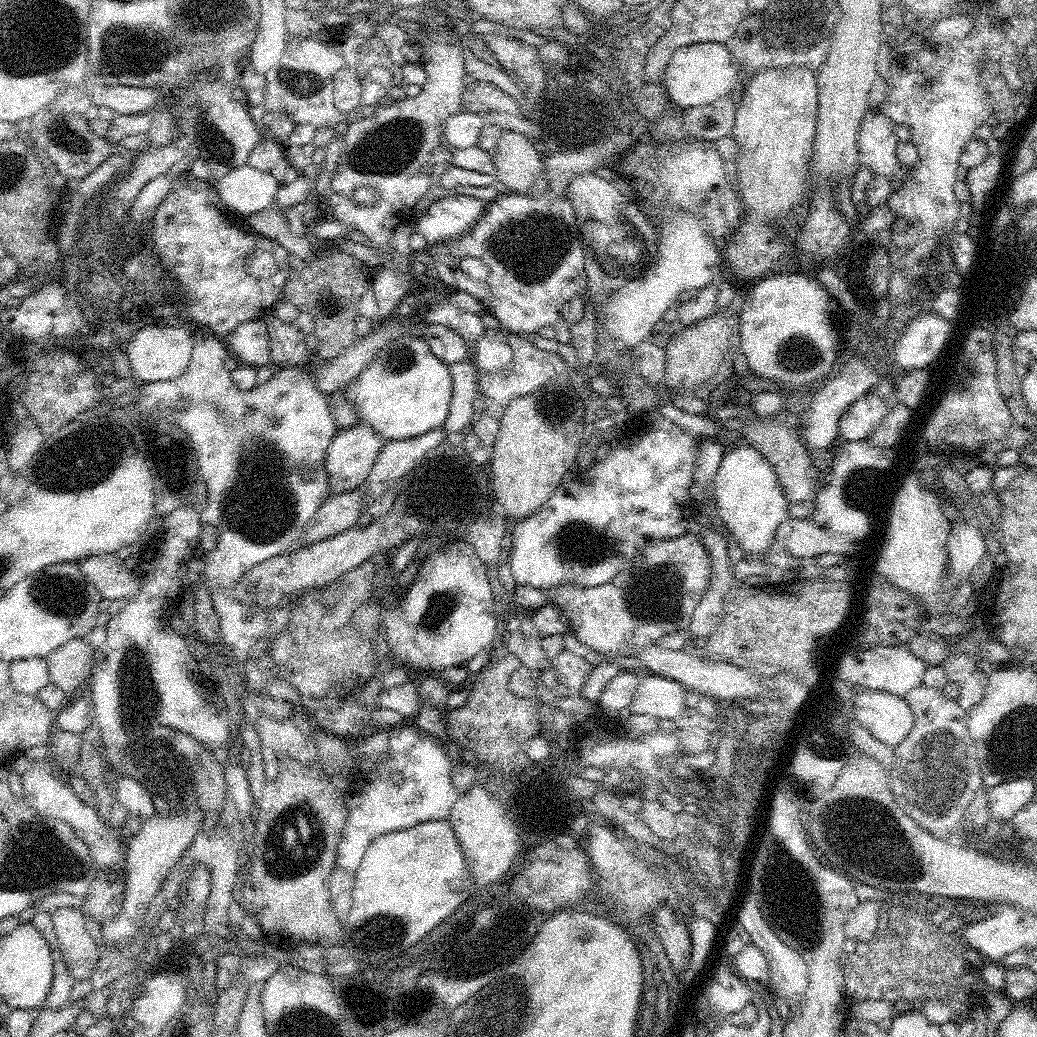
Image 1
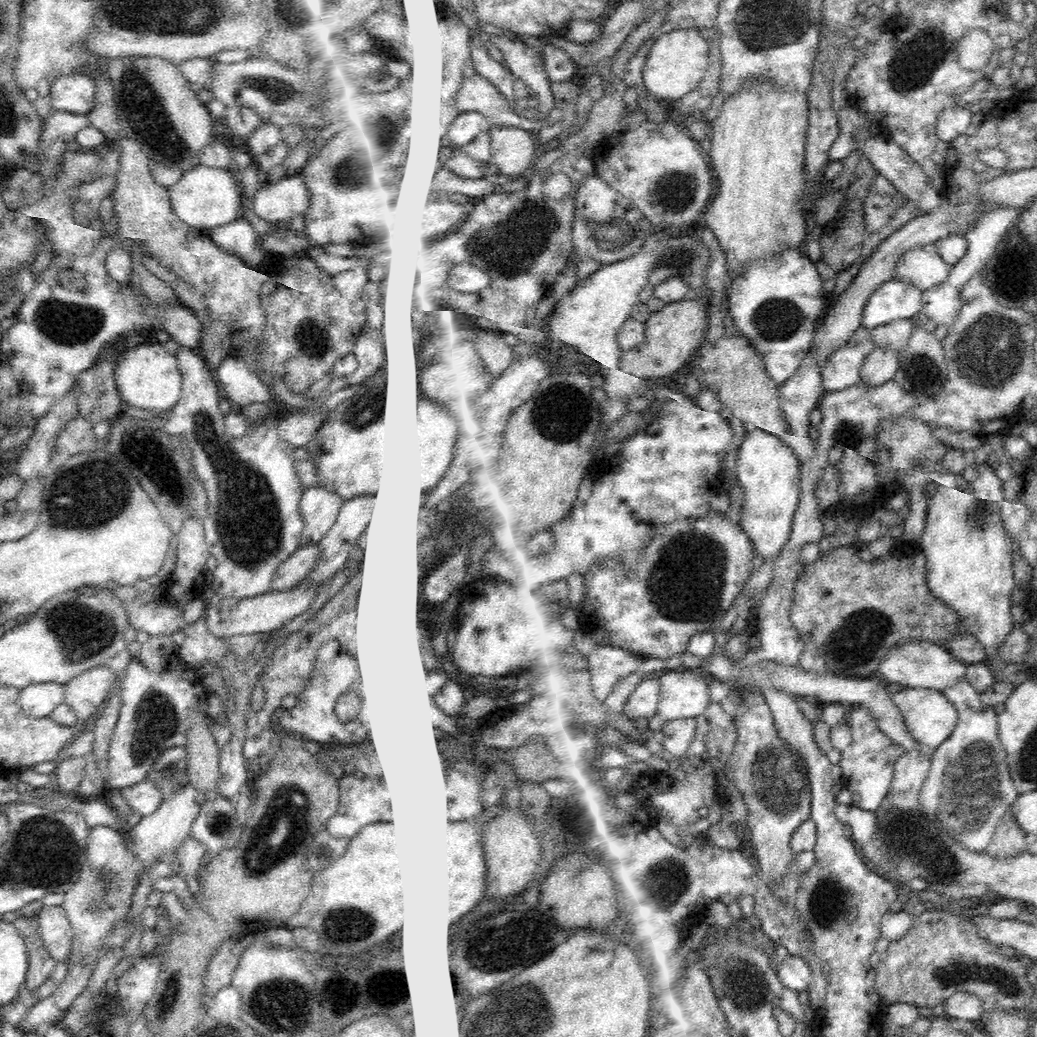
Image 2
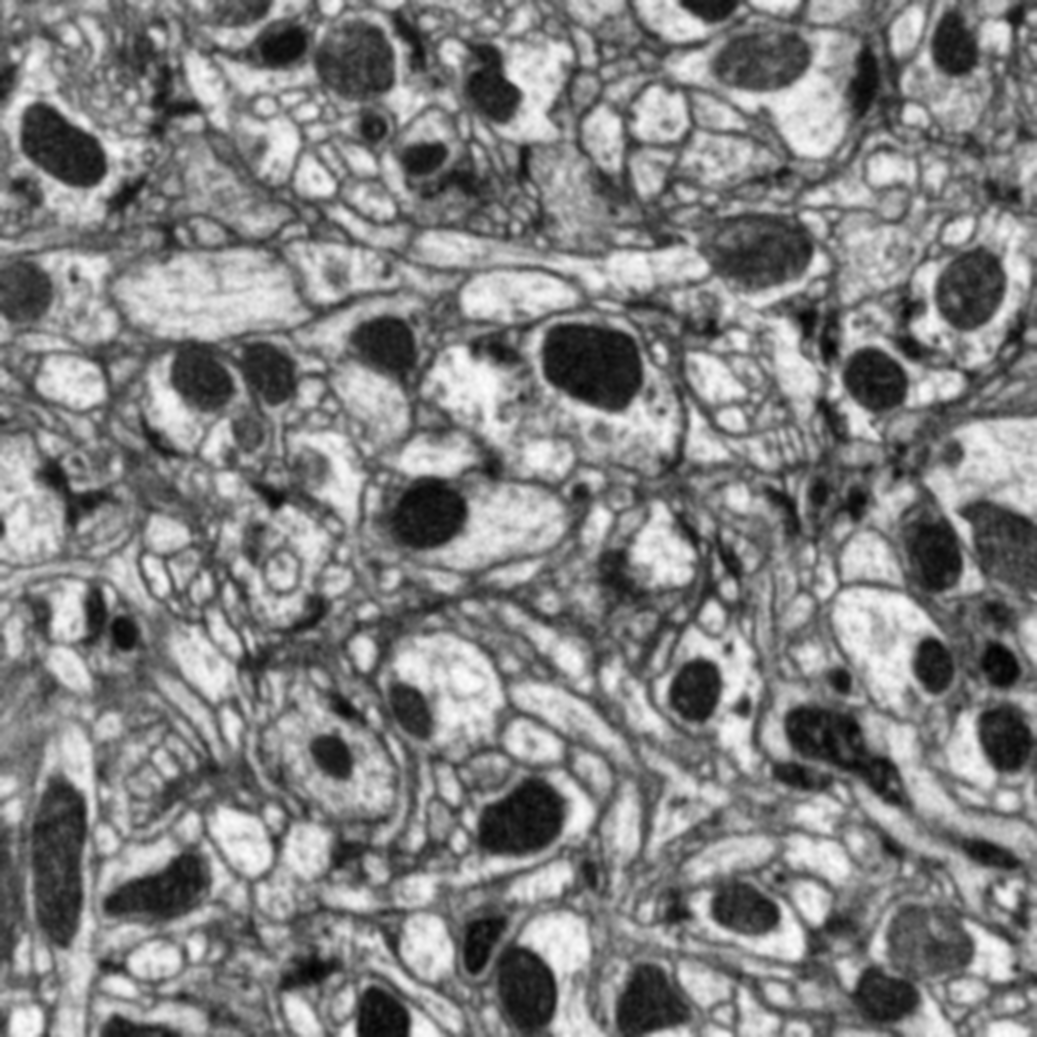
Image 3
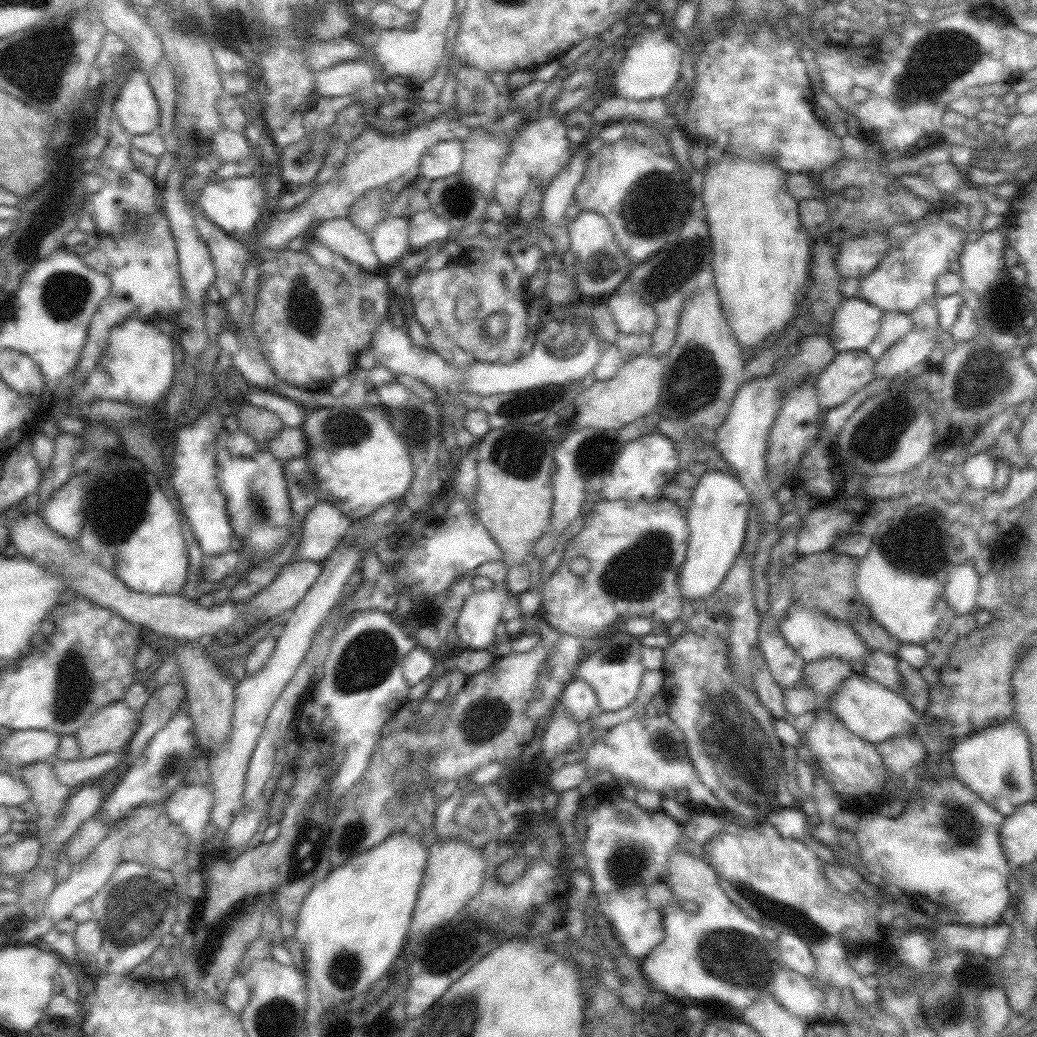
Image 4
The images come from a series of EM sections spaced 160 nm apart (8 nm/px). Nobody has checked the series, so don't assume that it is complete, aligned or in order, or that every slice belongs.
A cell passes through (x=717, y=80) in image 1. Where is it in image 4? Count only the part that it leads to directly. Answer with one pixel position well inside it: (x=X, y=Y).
(x=653, y=64)

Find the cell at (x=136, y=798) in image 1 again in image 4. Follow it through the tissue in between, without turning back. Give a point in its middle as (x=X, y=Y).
(x=190, y=807)

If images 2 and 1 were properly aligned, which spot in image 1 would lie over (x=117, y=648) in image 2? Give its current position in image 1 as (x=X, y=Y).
(x=95, y=624)

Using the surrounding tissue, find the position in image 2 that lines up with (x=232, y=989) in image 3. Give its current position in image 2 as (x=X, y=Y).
(x=55, y=166)

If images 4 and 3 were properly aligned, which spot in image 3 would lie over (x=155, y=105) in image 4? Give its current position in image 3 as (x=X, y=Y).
(x=154, y=931)

